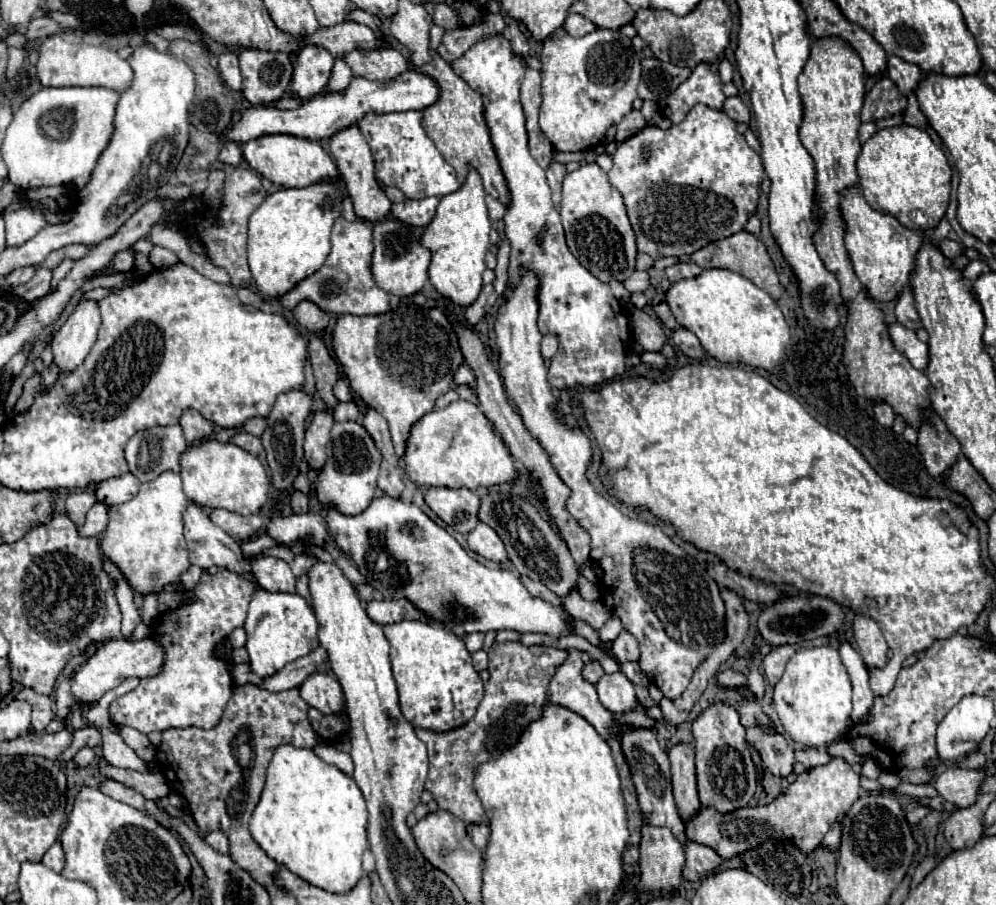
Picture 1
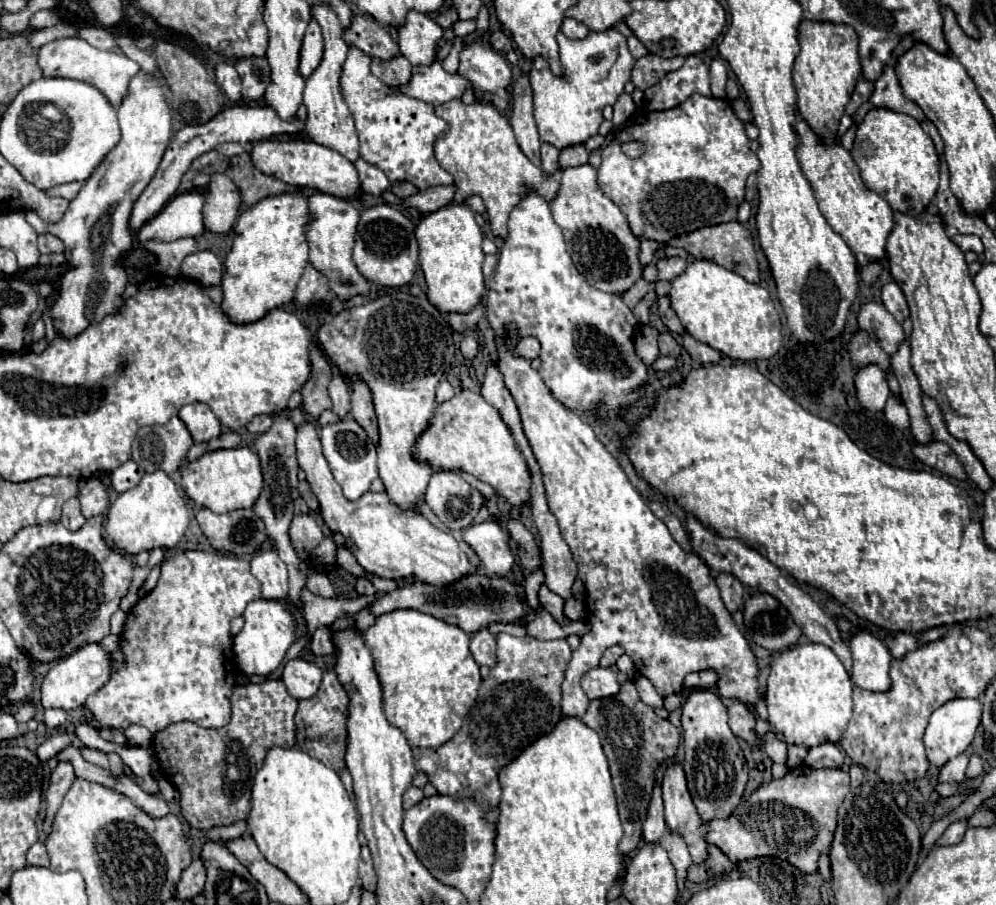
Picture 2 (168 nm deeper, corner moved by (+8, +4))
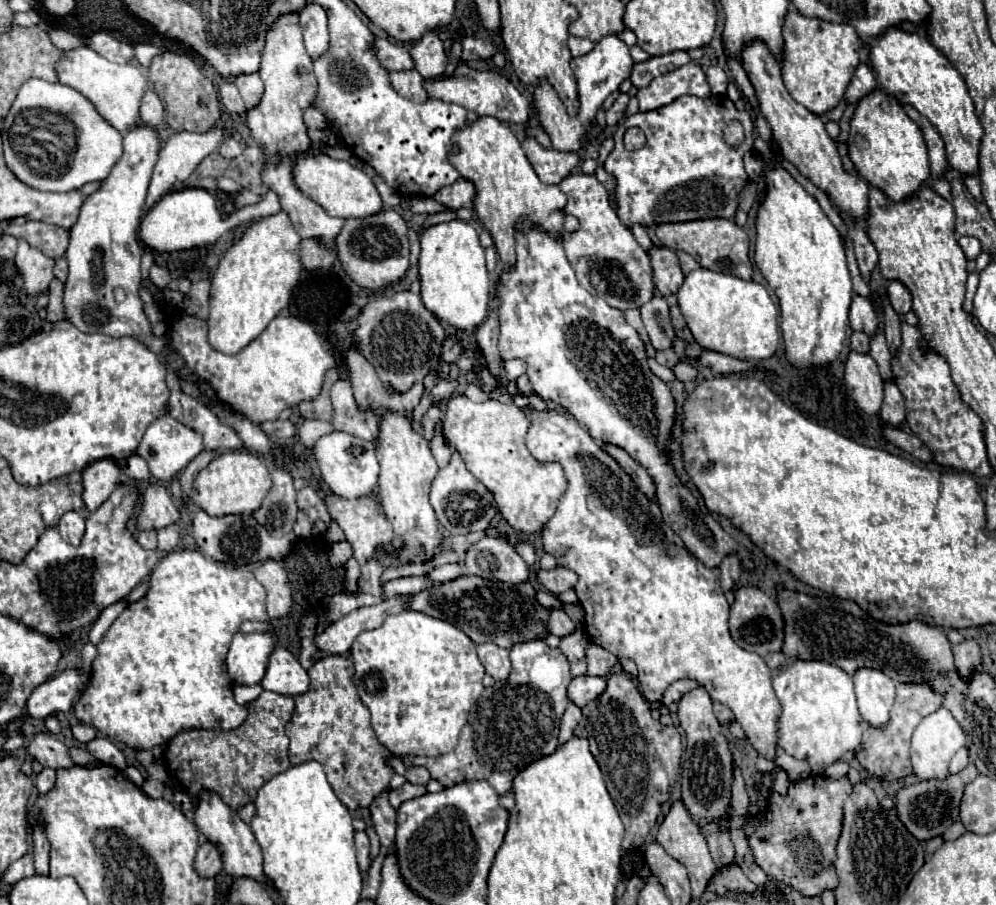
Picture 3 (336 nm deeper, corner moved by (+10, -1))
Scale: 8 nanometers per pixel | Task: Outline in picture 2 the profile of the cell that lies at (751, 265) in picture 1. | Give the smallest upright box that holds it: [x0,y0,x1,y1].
[666,221,760,283]

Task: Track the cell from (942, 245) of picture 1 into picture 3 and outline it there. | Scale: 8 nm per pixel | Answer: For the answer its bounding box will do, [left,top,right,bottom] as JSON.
[958,236,980,260]

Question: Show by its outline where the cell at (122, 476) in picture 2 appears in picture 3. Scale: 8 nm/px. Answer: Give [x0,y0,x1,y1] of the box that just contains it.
[124,454,150,482]

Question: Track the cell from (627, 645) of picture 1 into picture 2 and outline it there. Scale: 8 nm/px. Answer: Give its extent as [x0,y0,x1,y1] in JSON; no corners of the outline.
[600,645,624,667]

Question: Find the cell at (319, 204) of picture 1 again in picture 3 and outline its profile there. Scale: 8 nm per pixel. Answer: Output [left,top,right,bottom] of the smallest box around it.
[208,212,302,352]

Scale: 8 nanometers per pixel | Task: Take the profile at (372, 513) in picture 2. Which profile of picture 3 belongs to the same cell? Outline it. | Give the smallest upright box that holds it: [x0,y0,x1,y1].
[324,494,398,564]

